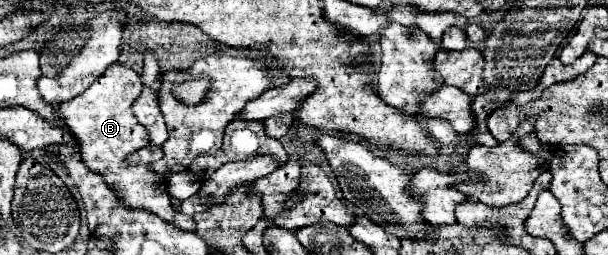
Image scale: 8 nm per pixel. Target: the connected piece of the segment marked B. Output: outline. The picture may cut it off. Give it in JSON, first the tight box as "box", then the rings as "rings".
{"box":[60,63,196,231],"rings":[[[114,63],[100,75],[86,91],[76,95],[70,101],[60,103],[60,115],[66,119],[68,129],[76,135],[80,141],[80,155],[82,161],[96,173],[104,175],[104,183],[118,191],[118,195],[124,199],[128,207],[136,209],[148,209],[156,213],[158,217],[172,221],[178,229],[194,231],[196,223],[192,217],[182,215],[174,211],[170,203],[170,195],[166,191],[166,181],[152,173],[148,165],[126,165],[124,157],[136,149],[148,147],[148,131],[136,123],[136,115],[132,115],[132,103],[138,99],[142,91],[142,79],[140,75],[126,67]]]}

